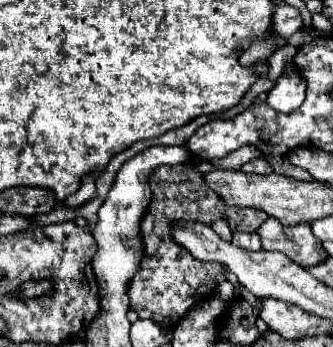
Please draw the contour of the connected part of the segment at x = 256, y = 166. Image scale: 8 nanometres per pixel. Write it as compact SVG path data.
M252 159L252 161L248 161L248 163L244 163L242 167L240 167L242 171L246 171L246 173L260 173L260 175L266 175L266 173L272 173L272 167L270 167L270 163L266 161L266 159Z

